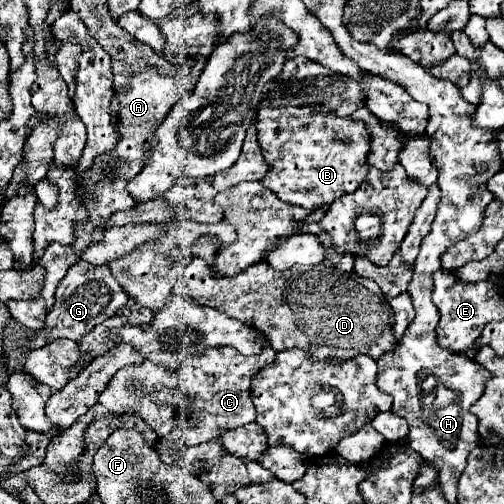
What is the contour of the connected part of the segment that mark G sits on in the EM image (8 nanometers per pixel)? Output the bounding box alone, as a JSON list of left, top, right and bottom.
[20,260,128,350]

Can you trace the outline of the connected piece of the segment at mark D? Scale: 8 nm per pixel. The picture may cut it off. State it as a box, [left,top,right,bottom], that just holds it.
[174,256,398,362]

